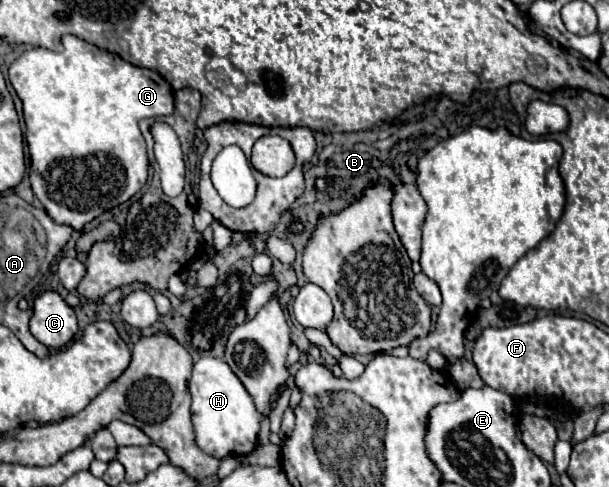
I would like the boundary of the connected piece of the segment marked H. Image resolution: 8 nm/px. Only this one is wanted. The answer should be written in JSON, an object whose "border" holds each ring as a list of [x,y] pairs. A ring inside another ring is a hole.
{"border":[[[200,358],[192,368],[190,378],[192,394],[192,426],[196,446],[214,458],[250,454],[258,444],[260,414],[256,412],[252,398],[242,382],[234,376],[224,360]]]}

